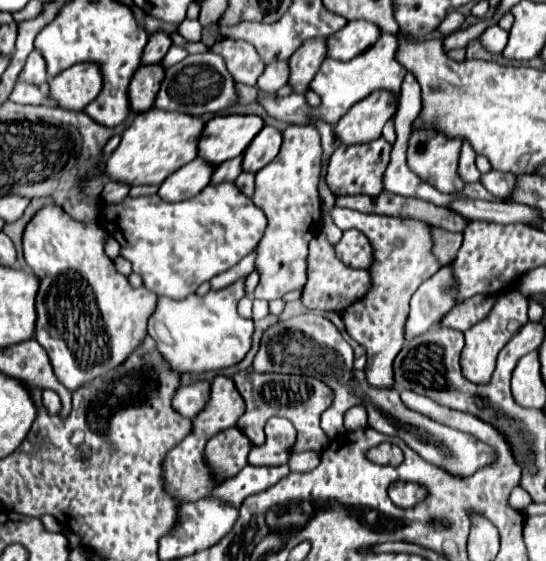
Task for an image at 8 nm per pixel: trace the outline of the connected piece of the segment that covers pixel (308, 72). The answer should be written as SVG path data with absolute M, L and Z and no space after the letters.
M314 38L296 50L290 58L290 80L288 84L296 94L304 94L316 76L320 64L326 58L326 38Z

